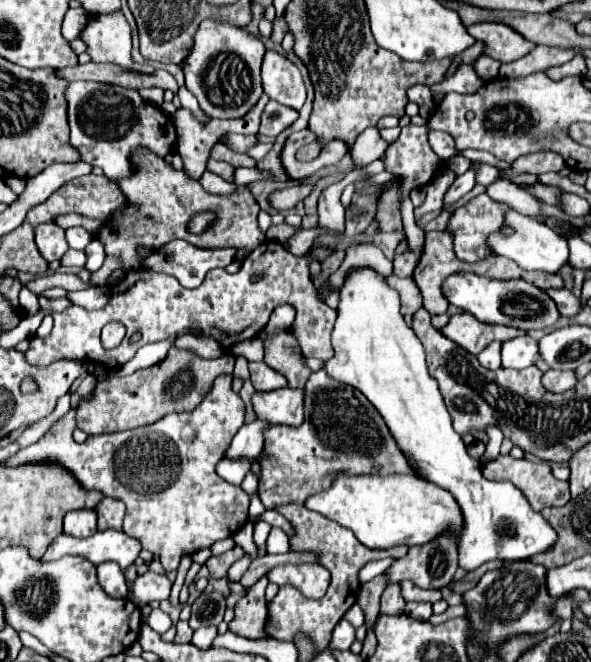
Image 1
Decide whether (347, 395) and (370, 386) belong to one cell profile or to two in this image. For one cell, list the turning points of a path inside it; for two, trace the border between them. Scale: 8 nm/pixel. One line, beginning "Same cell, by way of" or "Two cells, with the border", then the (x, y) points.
Two cells, with the border (324, 369), (327, 374), (330, 374), (330, 377), (333, 377), (333, 380), (360, 390), (367, 397), (367, 400), (381, 413), (385, 423)

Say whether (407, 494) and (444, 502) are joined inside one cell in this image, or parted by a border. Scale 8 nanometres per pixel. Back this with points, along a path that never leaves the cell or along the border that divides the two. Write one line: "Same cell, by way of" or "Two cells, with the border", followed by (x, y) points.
Same cell, by way of (444, 501)

